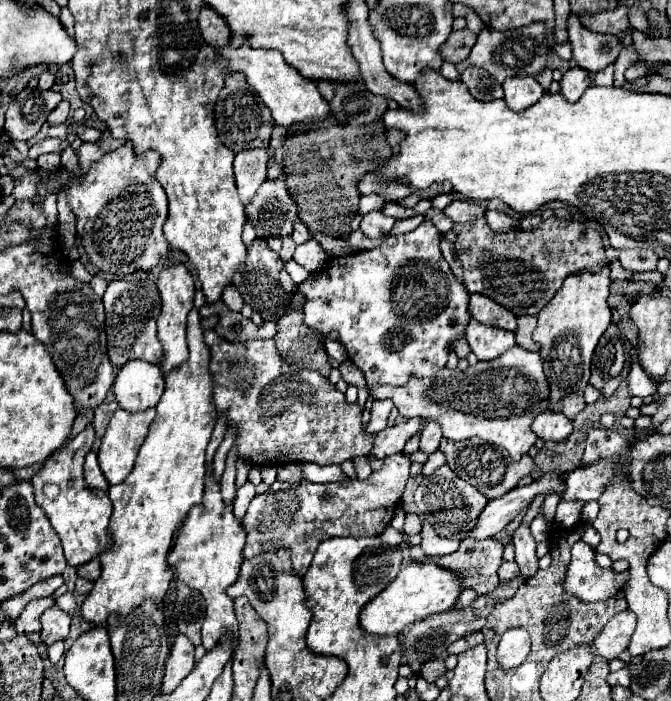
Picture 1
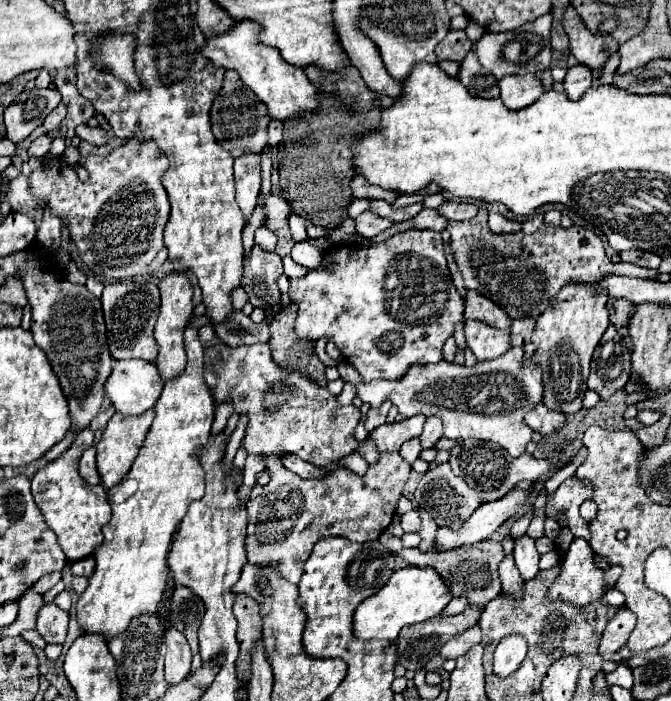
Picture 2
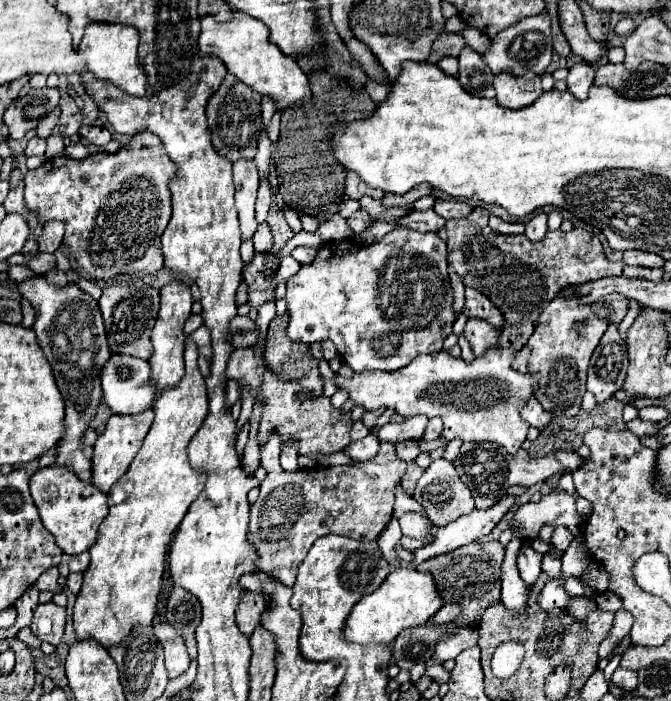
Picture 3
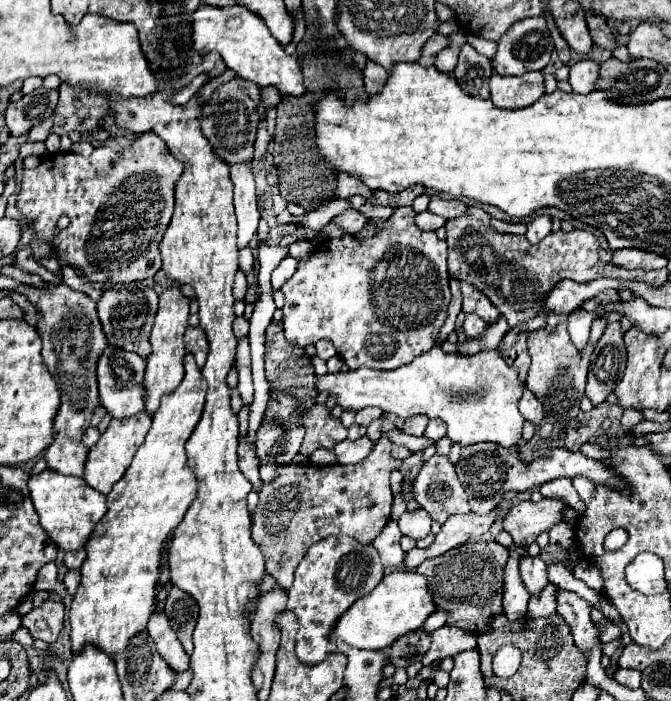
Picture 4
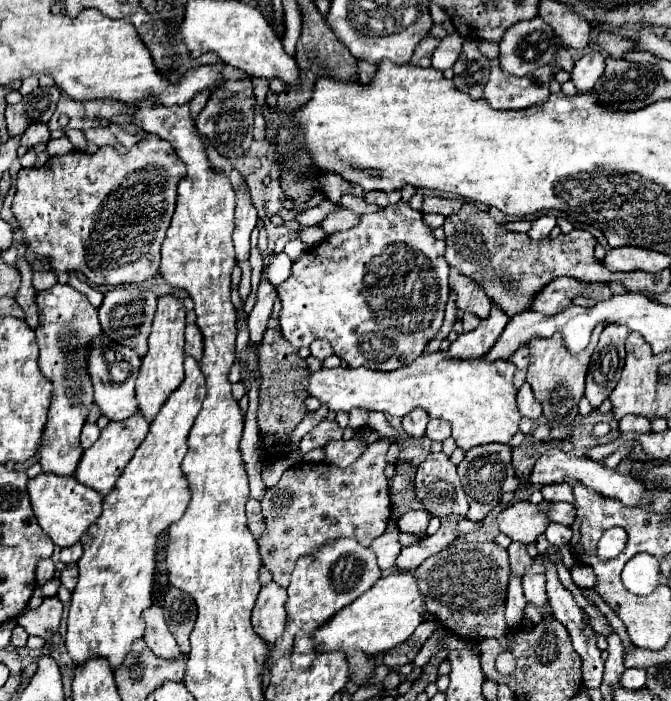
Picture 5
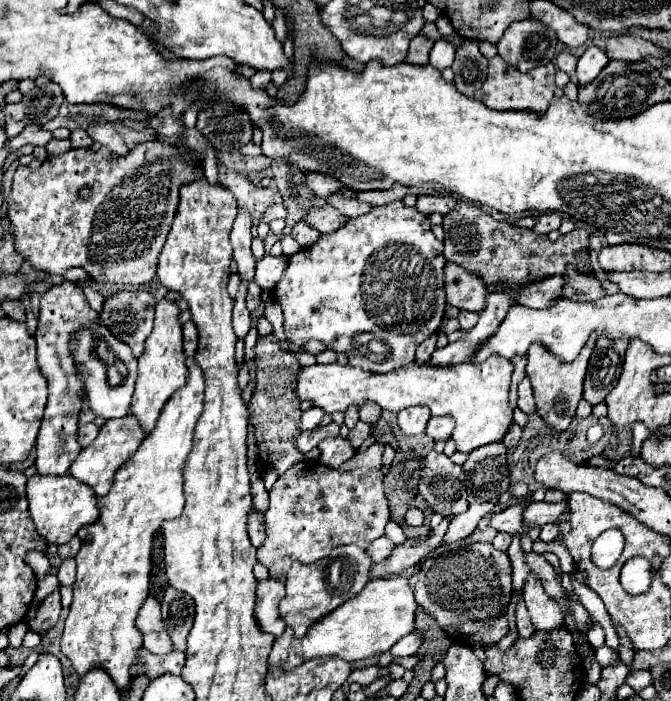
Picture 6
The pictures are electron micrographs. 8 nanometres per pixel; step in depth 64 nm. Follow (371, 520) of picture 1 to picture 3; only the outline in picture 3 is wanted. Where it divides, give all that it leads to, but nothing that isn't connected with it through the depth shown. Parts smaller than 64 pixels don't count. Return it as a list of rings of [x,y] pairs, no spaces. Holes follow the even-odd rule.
[[[272,434],[260,448],[261,465],[268,472],[260,484],[260,496],[250,506],[248,540],[258,554],[258,568],[268,576],[294,586],[298,566],[306,558],[310,546],[328,534],[340,534],[354,540],[376,540],[392,518],[394,490],[406,474],[406,462],[400,460],[392,444],[380,444],[374,460],[356,466],[306,468],[286,472],[280,465],[280,439]]]

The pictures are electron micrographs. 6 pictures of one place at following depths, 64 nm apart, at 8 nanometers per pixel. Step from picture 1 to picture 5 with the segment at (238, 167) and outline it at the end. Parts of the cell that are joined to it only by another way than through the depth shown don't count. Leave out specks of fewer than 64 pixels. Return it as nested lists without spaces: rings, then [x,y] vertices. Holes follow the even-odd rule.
[[[242,180],[242,186],[236,190],[236,228],[234,228],[234,248],[238,262],[246,260],[250,254],[250,234],[256,228],[256,224],[258,214],[248,194],[246,180]]]

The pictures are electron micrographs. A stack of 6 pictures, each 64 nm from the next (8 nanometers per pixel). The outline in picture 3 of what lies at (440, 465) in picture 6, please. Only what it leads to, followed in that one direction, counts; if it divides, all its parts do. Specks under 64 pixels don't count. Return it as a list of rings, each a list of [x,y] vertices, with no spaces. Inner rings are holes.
[[[438,458],[434,460],[428,470],[424,470],[422,478],[418,480],[418,486],[414,490],[414,498],[424,506],[428,518],[436,524],[436,526],[444,526],[444,524],[450,524],[454,520],[458,520],[460,516],[466,516],[468,512],[472,512],[476,506],[474,506],[474,498],[472,498],[472,490],[460,480],[460,476],[456,474],[454,466],[444,460],[444,458]]]

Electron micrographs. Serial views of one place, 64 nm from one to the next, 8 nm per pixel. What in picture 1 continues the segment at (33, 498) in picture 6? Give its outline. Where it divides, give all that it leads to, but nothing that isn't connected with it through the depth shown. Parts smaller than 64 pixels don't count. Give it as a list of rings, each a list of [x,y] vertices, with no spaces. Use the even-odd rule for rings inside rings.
[[[86,426],[76,438],[72,438],[66,446],[56,450],[32,478],[32,486],[36,492],[36,504],[44,508],[52,528],[60,536],[64,546],[64,556],[70,566],[78,568],[92,558],[100,556],[100,552],[112,546],[112,538],[108,532],[108,522],[112,516],[112,502],[106,492],[92,490],[84,482],[84,458],[92,450],[94,444],[94,426]]]

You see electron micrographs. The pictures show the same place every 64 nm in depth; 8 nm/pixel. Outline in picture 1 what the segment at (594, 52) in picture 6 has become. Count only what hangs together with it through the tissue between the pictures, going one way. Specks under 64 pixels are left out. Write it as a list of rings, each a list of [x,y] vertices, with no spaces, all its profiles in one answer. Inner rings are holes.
[[[570,68],[562,80],[560,80],[560,94],[568,100],[568,102],[576,102],[580,100],[580,96],[584,94],[584,90],[592,84],[588,72],[584,72],[582,68]]]

